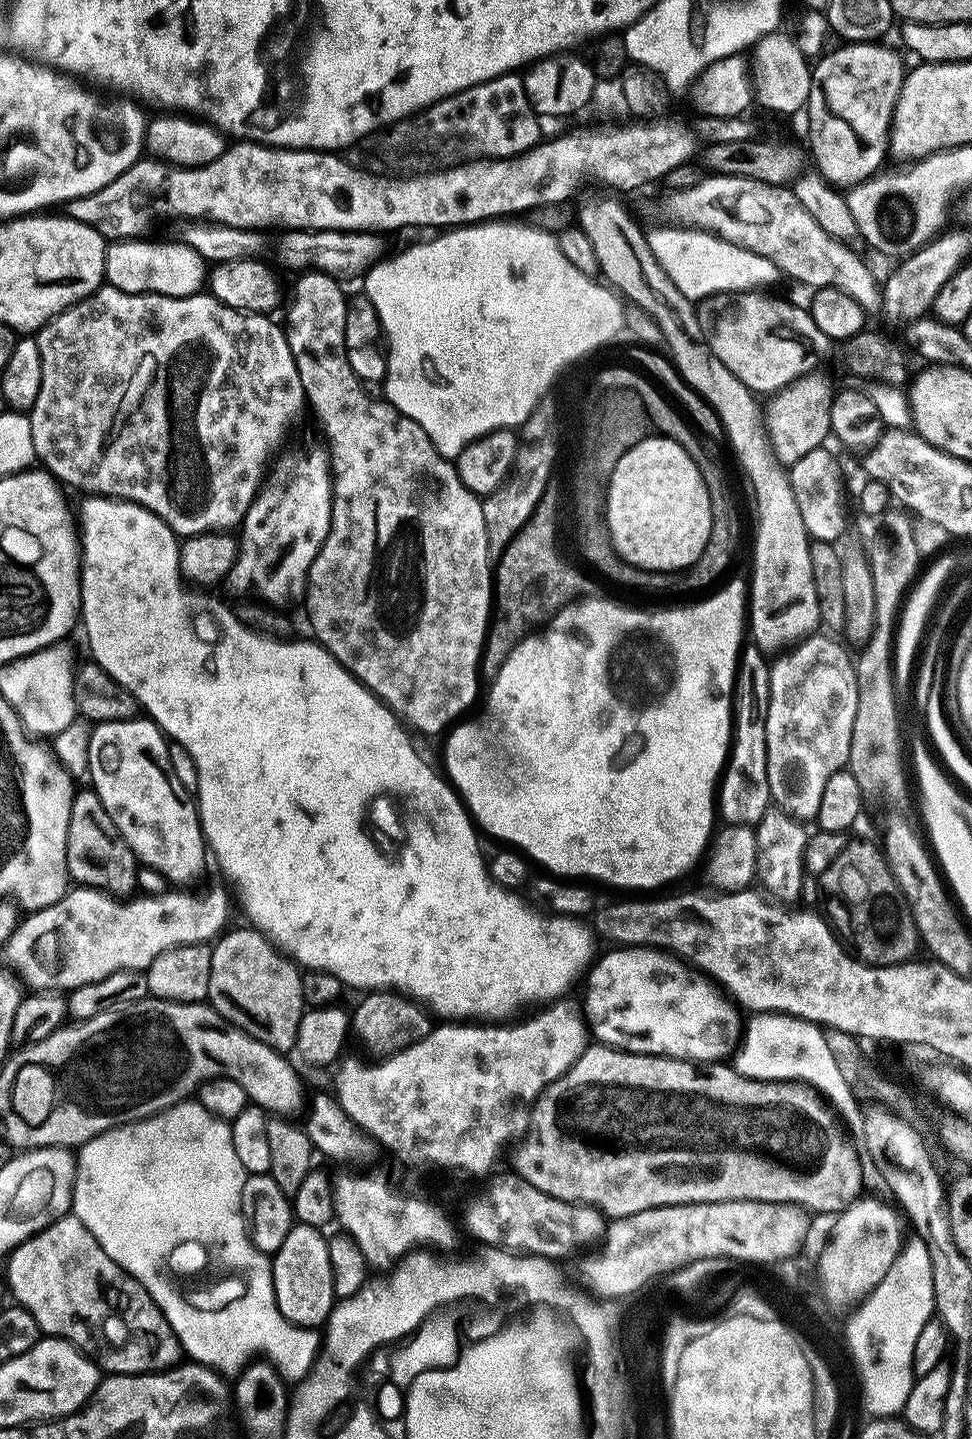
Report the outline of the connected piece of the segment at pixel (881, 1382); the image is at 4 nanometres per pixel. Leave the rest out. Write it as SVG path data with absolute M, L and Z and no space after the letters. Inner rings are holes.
M924 1238L912 1240L909 1244L907 1241L894 1258L888 1280L881 1284L881 1295L875 1295L868 1301L851 1326L852 1346L859 1350L863 1358L870 1404L875 1411L884 1412L888 1418L903 1411L903 1403L914 1383L914 1342L918 1342L922 1326L933 1319L934 1309L934 1278L927 1242Z

